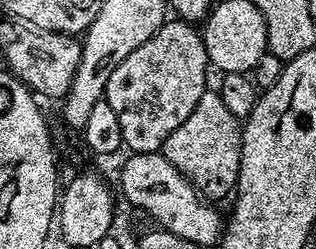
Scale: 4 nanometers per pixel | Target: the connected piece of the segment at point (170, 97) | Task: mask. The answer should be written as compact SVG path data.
M179 19L165 21L157 33L150 35L150 39L146 39L146 43L142 43L142 47L138 47L138 51L130 51L130 55L126 55L126 59L122 59L122 63L118 63L118 67L114 67L114 71L110 75L110 83L106 83L106 91L104 92L104 100L108 101L111 110L118 117L123 144L132 153L154 153L163 150L164 140L170 135L170 131L175 131L177 127L182 127L182 123L186 123L190 111L194 111L194 107L198 107L198 99L202 99L202 95L206 92L207 85L204 84L208 81L208 69L210 70L210 62L208 52L204 46L201 30L195 24L187 23Z

